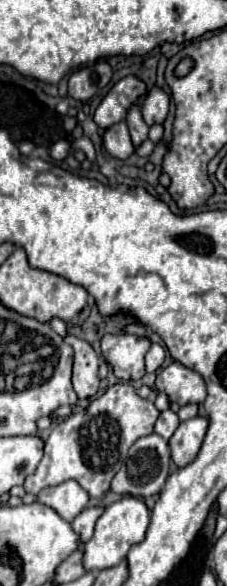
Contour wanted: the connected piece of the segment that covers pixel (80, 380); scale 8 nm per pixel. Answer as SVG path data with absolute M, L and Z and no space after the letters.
M68 335L64 339L74 349L74 367L72 367L72 385L78 395L78 399L88 399L98 393L100 379L98 379L98 365L100 357L98 353L86 343L84 339L78 339L74 335Z

